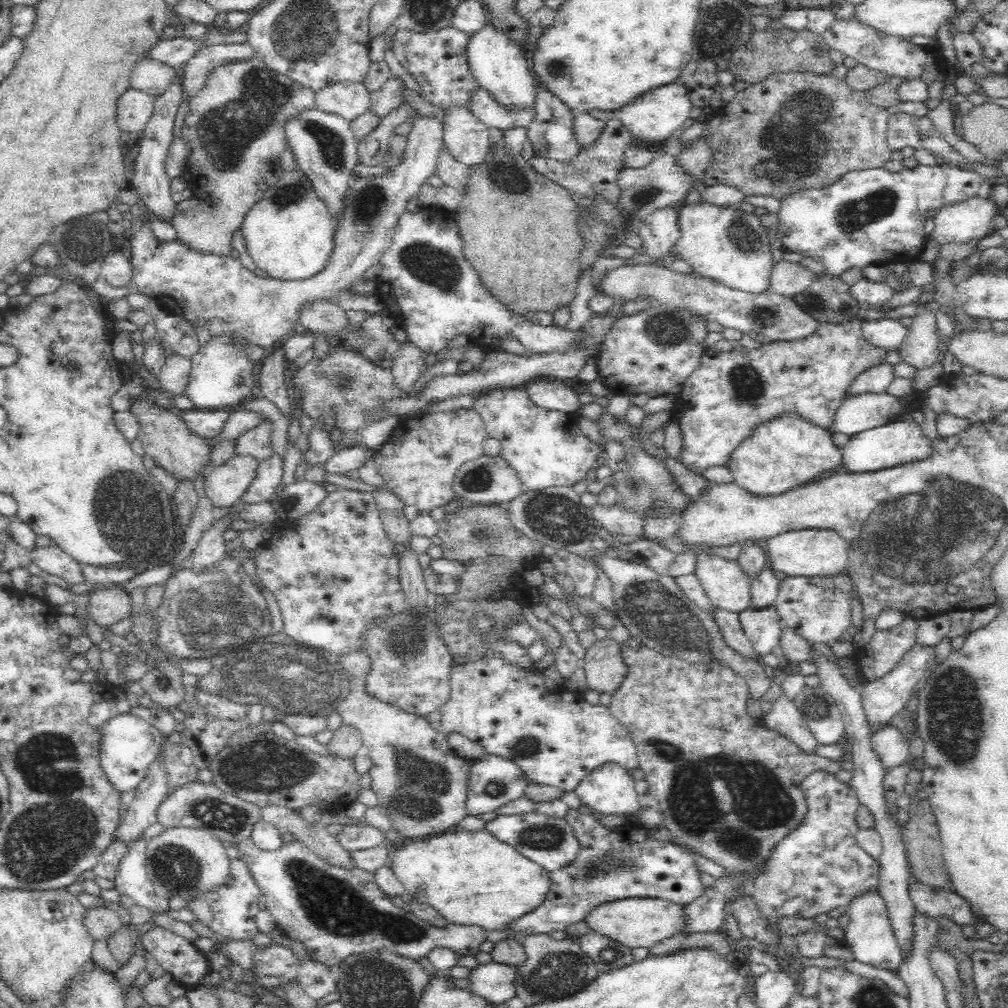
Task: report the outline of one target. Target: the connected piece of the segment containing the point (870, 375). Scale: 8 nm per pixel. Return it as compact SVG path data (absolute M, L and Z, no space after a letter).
M886 362L871 366L862 374L859 374L859 376L856 377L856 380L851 383L846 397L864 393L886 392L888 386L894 382L894 378L896 378L894 366L887 364Z

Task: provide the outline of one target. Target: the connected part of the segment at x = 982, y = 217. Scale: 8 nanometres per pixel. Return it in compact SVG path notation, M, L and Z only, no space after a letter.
M972 195L938 211L931 235L941 245L982 239L991 233L993 217L1000 212L991 198Z

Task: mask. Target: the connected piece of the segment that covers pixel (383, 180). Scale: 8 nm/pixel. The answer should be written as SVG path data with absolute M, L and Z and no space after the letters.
M419 116L413 123L410 133L407 135L407 146L402 161L396 168L388 169L382 176L367 176L357 178L349 182L348 194L346 194L346 213L335 225L335 247L326 266L307 279L284 280L270 276L256 276L248 268L245 268L238 259L230 256L216 256L206 254L198 250L192 250L178 238L172 241L162 241L152 233L153 216L141 204L137 210L142 219L142 226L129 235L127 246L129 247L129 261L132 265L133 278L130 286L126 288L114 288L110 286L102 276L98 275L91 283L90 288L96 292L96 296L104 300L113 301L126 297L130 291L140 291L155 300L162 309L172 310L174 315L186 319L192 326L205 326L208 319L220 317L227 327L238 338L245 338L249 344L257 344L262 348L272 348L277 345L286 334L297 329L297 312L302 303L331 299L338 293L344 292L356 281L363 280L364 272L376 265L381 254L389 248L400 216L406 211L409 200L419 193L420 186L431 176L435 176L435 168L438 160L438 152L443 145L445 116Z

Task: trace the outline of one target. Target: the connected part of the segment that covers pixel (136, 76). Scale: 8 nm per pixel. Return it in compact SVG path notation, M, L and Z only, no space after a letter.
M144 57L134 66L130 88L154 98L163 96L177 74L172 66L154 57Z

